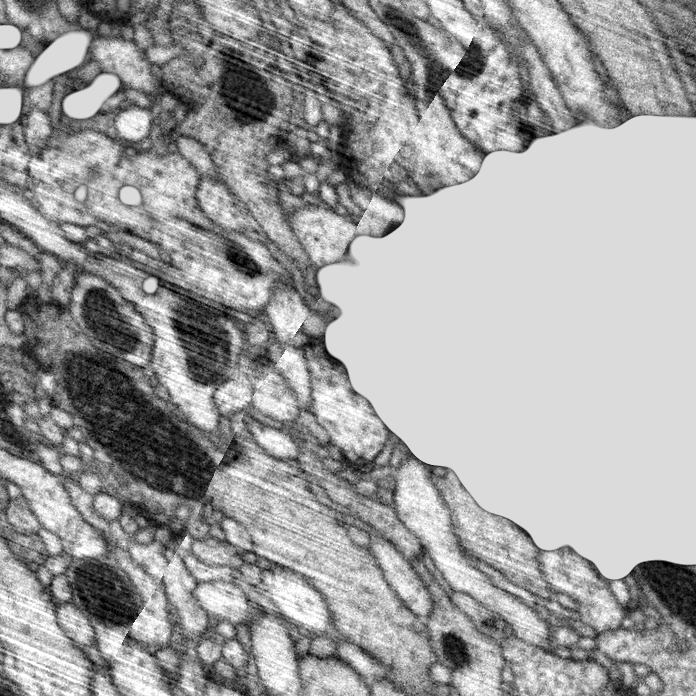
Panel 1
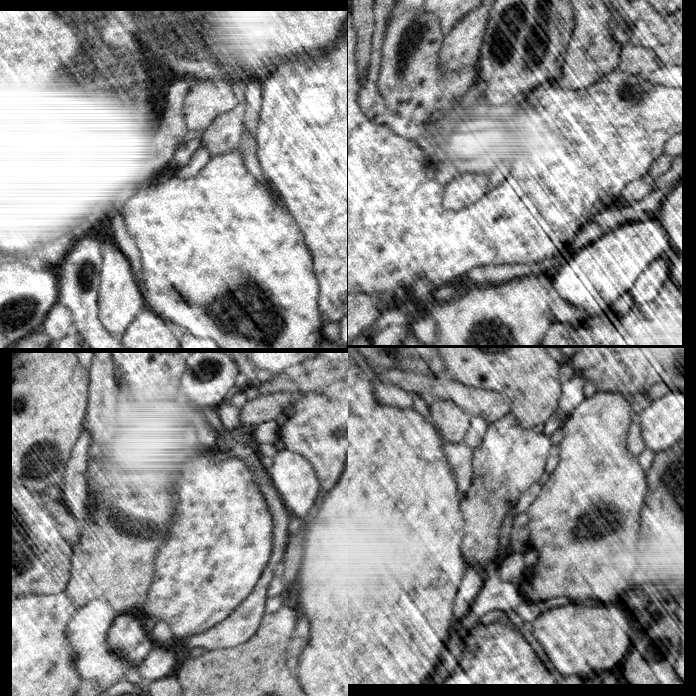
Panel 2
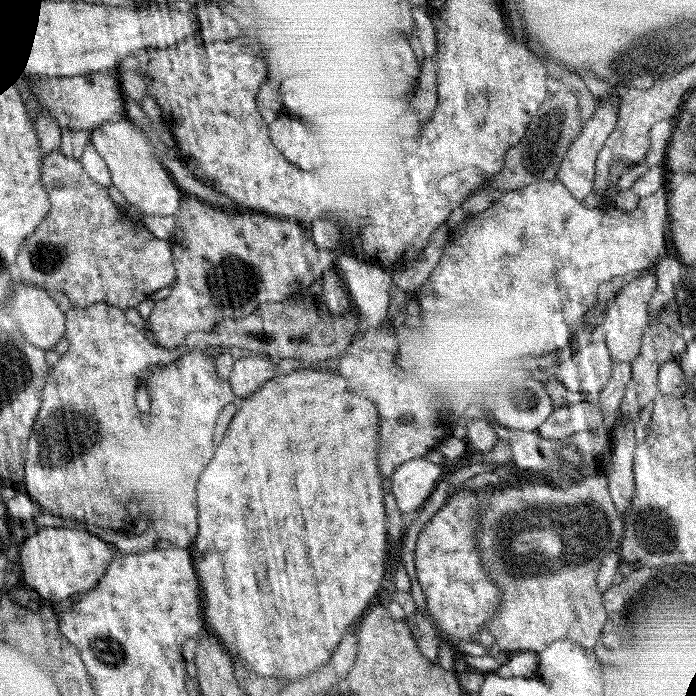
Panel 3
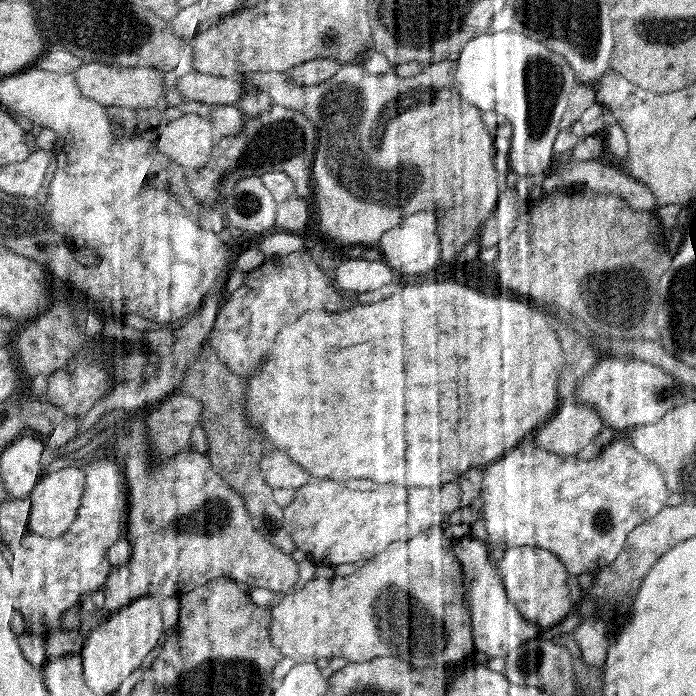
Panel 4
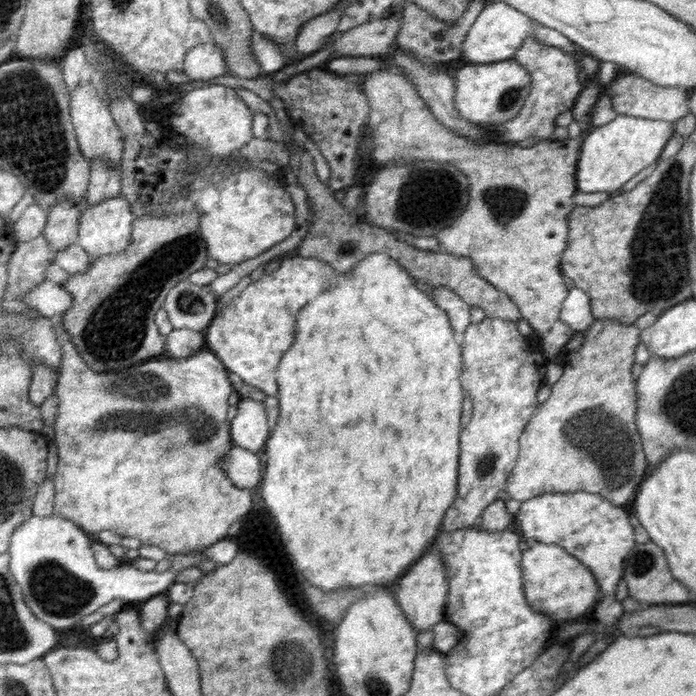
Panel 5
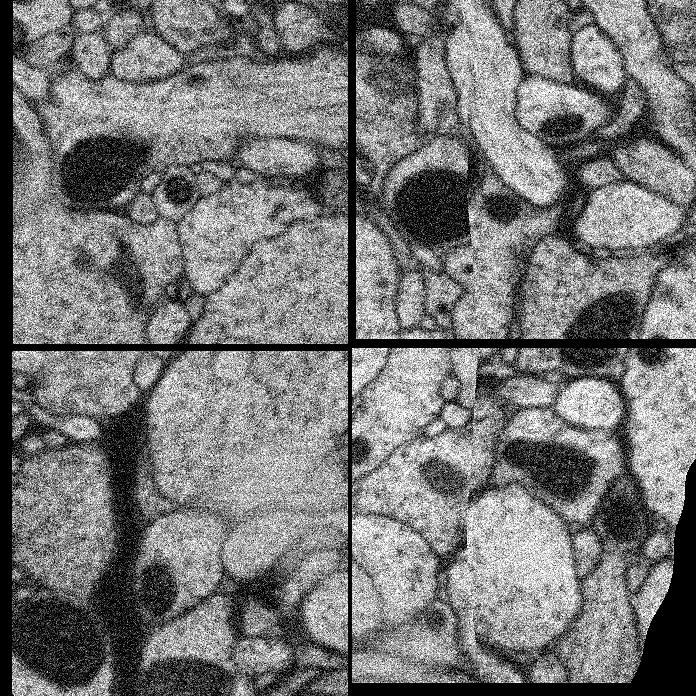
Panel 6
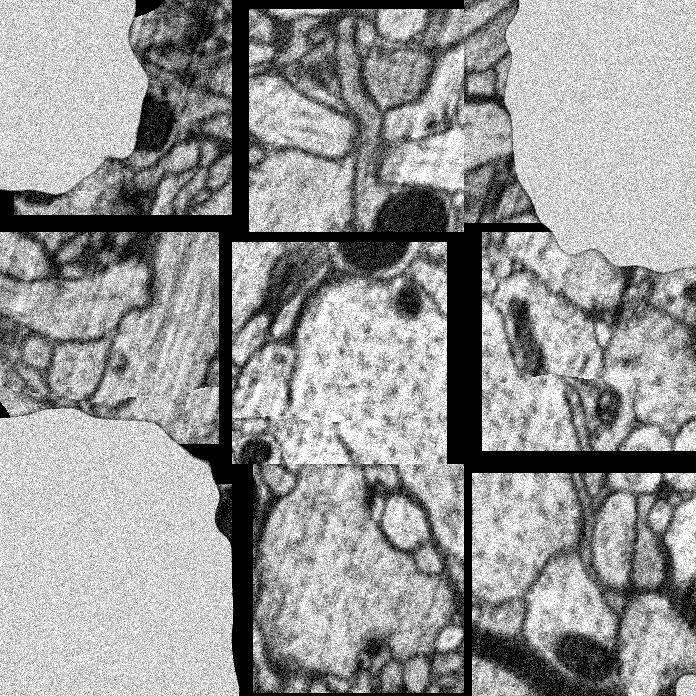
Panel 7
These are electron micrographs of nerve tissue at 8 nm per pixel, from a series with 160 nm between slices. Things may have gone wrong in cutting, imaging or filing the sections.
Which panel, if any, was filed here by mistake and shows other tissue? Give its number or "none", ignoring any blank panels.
1

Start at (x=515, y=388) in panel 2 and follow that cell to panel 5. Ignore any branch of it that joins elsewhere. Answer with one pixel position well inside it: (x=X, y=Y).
(x=514, y=229)

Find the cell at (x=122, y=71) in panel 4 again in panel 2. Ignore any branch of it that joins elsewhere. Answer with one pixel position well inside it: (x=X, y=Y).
(x=119, y=301)

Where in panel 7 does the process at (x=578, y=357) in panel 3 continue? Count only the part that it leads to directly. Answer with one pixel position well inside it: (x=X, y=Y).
(x=77, y=367)

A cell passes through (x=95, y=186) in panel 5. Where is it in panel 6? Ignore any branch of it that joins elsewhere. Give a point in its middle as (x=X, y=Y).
(x=183, y=18)

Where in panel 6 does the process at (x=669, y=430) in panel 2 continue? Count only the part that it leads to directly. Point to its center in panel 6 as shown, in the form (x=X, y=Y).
(x=593, y=404)

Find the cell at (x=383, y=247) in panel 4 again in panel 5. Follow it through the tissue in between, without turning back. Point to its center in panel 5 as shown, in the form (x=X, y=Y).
(x=243, y=467)

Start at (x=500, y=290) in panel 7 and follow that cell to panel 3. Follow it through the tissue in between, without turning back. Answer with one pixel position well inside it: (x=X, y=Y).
(x=186, y=396)

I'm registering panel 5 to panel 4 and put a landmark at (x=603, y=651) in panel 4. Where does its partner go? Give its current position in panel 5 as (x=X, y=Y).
(x=639, y=642)

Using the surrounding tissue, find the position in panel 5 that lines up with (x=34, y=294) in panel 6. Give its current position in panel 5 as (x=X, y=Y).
(x=116, y=473)

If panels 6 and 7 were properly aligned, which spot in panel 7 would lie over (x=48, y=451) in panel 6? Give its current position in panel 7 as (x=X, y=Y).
(x=437, y=678)

